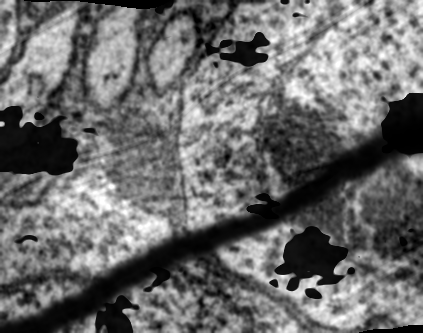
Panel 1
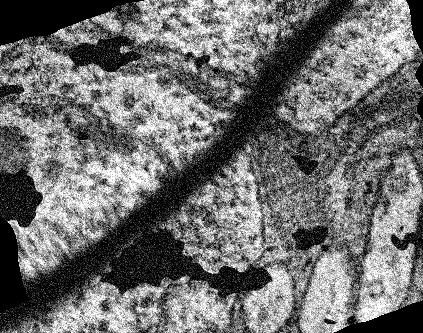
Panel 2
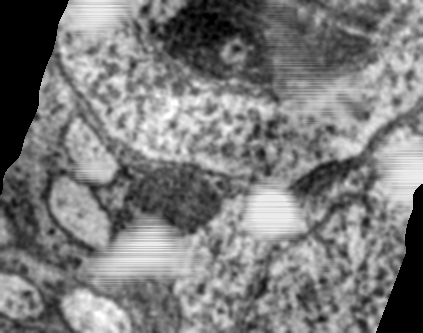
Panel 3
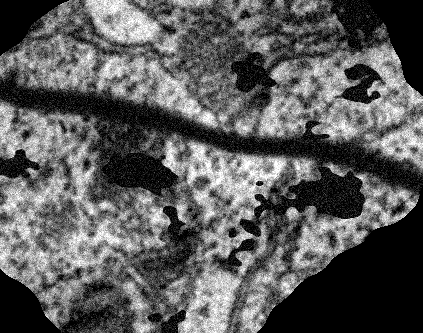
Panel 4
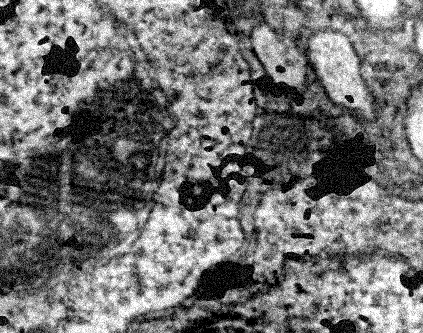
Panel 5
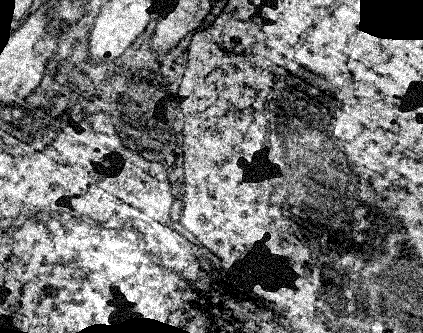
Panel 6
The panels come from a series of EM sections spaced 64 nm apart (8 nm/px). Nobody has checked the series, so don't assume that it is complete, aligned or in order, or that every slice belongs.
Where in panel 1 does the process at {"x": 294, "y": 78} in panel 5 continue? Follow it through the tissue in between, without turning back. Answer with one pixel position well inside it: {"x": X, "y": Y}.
{"x": 179, "y": 39}

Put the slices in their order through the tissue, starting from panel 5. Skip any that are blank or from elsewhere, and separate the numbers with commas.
5, 3, 6, 1, 4, 2

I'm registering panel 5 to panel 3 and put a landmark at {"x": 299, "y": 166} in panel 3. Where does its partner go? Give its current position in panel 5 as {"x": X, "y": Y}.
{"x": 212, "y": 250}

